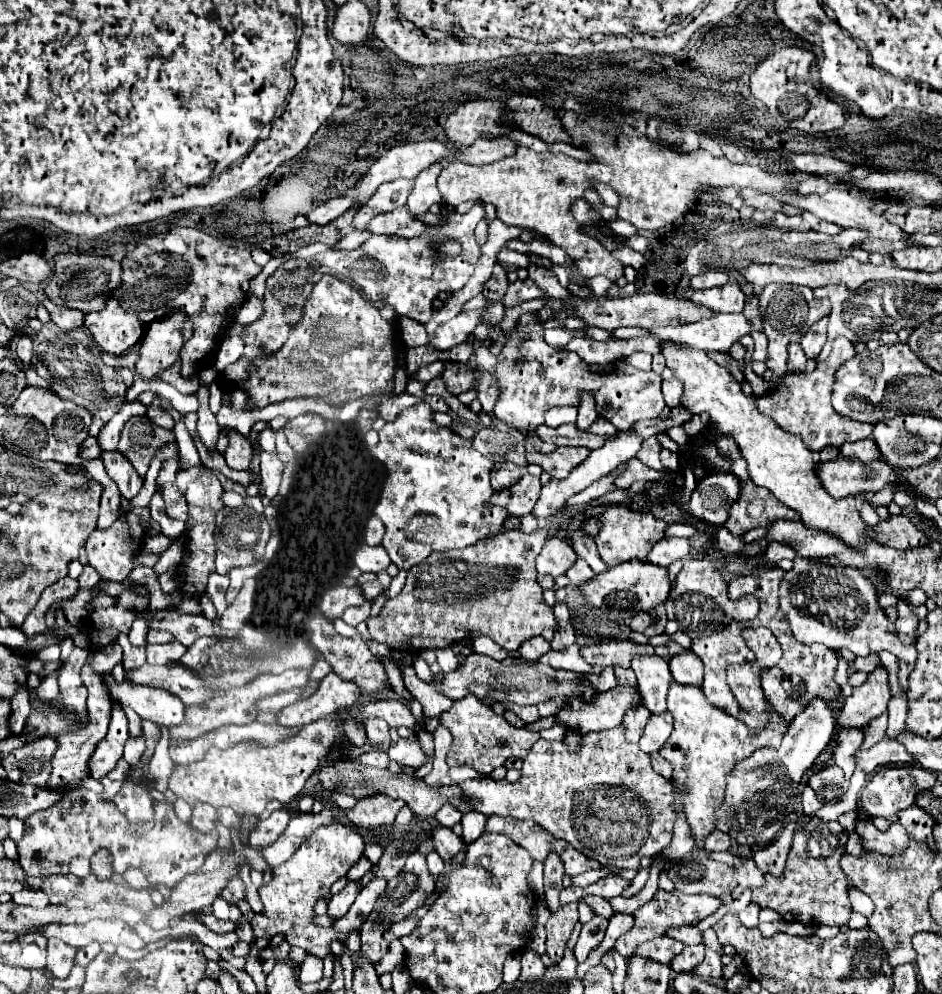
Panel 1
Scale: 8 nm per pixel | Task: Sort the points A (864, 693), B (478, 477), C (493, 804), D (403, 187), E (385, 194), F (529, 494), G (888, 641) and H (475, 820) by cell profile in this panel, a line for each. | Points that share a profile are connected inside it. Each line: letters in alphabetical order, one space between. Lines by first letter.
A
B
C
D E
F
G
H

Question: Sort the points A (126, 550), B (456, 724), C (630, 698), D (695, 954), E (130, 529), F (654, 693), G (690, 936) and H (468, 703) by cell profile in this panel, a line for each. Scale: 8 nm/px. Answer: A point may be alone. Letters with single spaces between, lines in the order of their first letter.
A E
B H
C
D
F
G

